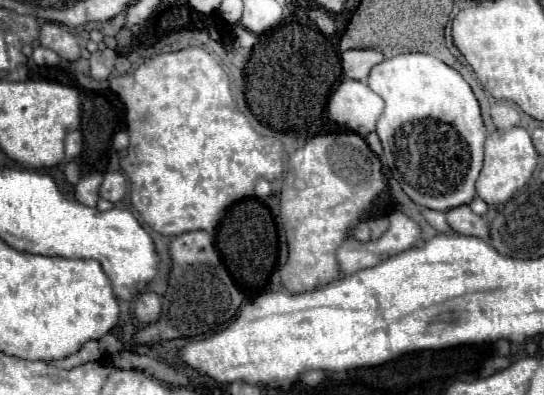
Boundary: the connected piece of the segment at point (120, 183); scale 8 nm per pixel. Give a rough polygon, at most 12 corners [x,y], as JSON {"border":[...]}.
{"border":[[117,171],[105,173],[99,195],[115,203],[123,199],[127,181]]}

